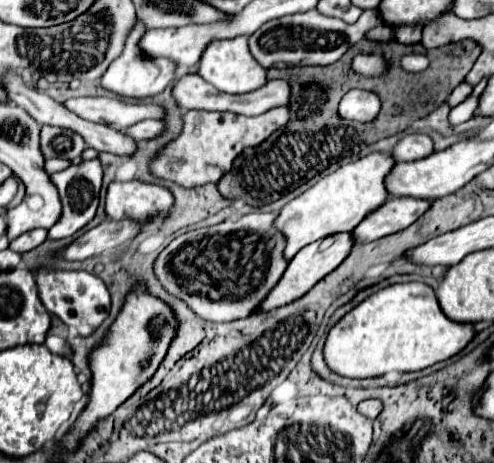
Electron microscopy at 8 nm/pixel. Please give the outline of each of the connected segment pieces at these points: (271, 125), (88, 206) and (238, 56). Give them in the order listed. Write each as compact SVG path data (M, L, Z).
M279 106L271 112L259 116L239 116L233 112L205 112L205 110L185 110L183 130L177 138L167 142L157 150L157 156L149 162L149 172L155 178L171 180L181 188L199 188L205 184L217 184L225 172L229 172L235 156L247 146L259 146L271 132L285 126L289 118L289 108Z
M87 160L87 162L81 162L81 164L73 164L73 166L69 166L69 168L51 176L53 184L59 190L63 214L59 216L59 222L49 228L49 238L59 240L59 238L65 238L65 236L71 236L77 230L81 230L95 216L95 210L97 210L97 204L99 204L101 178L103 178L103 170L101 170L99 160Z
M247 36L211 42L211 46L207 46L207 50L203 52L203 58L197 64L197 72L203 80L213 84L217 90L229 92L229 94L251 92L267 82L265 68L259 66L259 62L255 62L255 58L251 56L251 52L247 48Z

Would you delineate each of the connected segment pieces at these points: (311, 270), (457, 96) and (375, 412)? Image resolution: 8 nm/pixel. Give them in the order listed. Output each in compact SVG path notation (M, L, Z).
M343 232L343 234L327 236L327 238L319 240L319 242L313 242L313 244L309 244L309 246L301 248L301 250L295 254L295 258L289 262L289 266L287 266L287 270L285 270L281 282L271 290L271 294L267 294L267 298L263 298L263 304L259 302L259 310L255 310L255 312L259 314L259 312L275 310L275 308L279 308L279 306L283 306L283 304L289 304L289 302L295 302L297 298L301 298L303 294L307 294L321 278L325 278L331 270L335 270L335 268L347 258L351 246L353 246L351 234Z
M459 84L455 90L453 90L453 94L447 98L447 106L457 106L457 104L461 104L467 96L469 96L469 92L471 92L471 86L469 84Z
M363 400L363 402L359 402L359 404L357 404L359 414L367 416L369 420L377 418L377 416L379 416L379 412L381 412L381 408L383 408L381 400Z

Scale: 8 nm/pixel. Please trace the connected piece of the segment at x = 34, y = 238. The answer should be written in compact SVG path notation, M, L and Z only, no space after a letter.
M39 228L39 230L29 230L29 232L21 234L19 238L15 238L15 240L9 244L9 248L11 248L13 252L23 254L23 252L29 252L29 250L33 250L35 246L39 246L45 238L47 238L47 230L43 230L43 228Z

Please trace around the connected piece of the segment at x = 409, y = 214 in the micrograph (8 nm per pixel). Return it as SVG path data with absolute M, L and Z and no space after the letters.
M387 198L387 202L379 206L379 210L367 214L367 218L363 218L363 222L353 230L355 244L371 242L395 234L395 230L407 228L429 206L431 206L429 200L419 200L419 198Z

